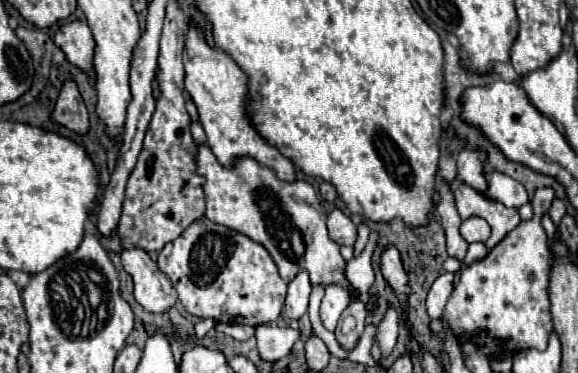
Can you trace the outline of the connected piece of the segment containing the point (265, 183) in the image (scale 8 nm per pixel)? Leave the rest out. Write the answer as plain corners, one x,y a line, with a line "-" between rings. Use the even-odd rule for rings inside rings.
197,144
195,164
197,174
205,178
205,216
211,222
219,222
263,244
273,256
281,278
291,280
301,268
305,268
309,270
313,286
327,286
335,282
347,284
343,278
345,260
339,254
339,244
327,236
327,212
309,182
285,182
277,176
275,170
261,166
255,158
249,156
235,160
233,166
223,166
207,144

